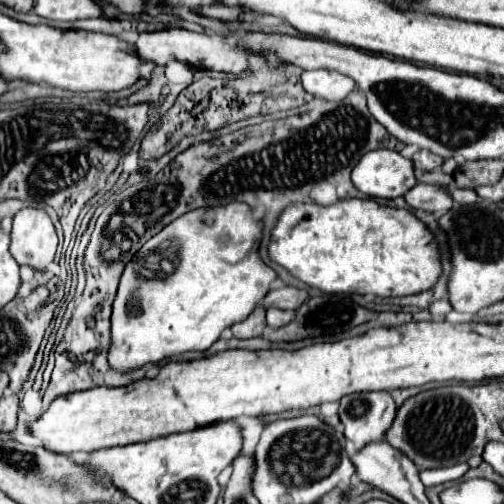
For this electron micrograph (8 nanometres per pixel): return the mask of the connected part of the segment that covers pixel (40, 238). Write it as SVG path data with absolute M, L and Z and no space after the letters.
M23 208L13 218L9 252L17 258L19 266L31 266L45 272L53 262L57 248L57 232L45 210Z

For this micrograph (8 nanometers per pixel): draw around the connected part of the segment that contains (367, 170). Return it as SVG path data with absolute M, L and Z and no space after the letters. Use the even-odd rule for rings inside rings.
M373 150L353 168L351 180L371 198L397 198L415 186L413 162L395 150Z

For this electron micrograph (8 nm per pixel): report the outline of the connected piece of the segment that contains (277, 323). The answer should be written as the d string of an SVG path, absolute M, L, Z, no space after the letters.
M269 308L267 310L267 324L271 328L281 328L285 324L289 324L295 318L293 310L279 310L279 308Z

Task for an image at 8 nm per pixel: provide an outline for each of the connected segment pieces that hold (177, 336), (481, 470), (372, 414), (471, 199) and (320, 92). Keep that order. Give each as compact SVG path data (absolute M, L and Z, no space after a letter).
M245 202L191 210L155 234L133 256L121 276L119 292L113 302L113 348L109 348L109 364L115 370L127 372L145 362L173 358L179 352L207 350L219 338L223 328L245 320L265 298L271 282L277 278L277 272L259 256L261 238L263 222L253 218L253 212Z
M483 462L479 468L471 468L467 474L469 474L469 478L489 478L493 482L501 482L501 476L495 474L487 462Z
M389 392L349 394L339 402L339 418L341 418L341 424L345 426L345 438L353 442L355 450L361 450L371 442L381 442L385 438L385 432L391 428L395 412L397 412L397 406L389 396Z
M451 186L451 196L457 204L475 204L475 200L477 200L477 194L473 190L461 190L455 186Z
M305 70L303 76L303 88L313 94L315 98L341 102L347 98L347 94L355 88L355 82L349 76L343 76L333 70Z

